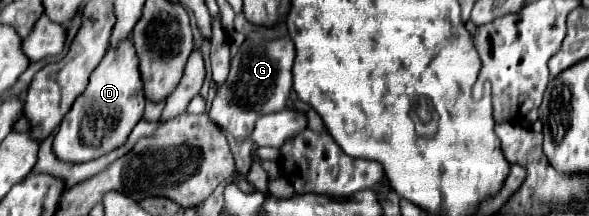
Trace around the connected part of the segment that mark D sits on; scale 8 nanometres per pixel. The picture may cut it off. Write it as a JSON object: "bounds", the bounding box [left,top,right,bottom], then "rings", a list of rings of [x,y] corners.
{"bounds":[53,40,145,164],"rings":[[[131,40],[109,48],[101,64],[91,74],[87,90],[75,100],[73,108],[63,118],[53,138],[53,152],[59,160],[79,164],[109,154],[113,148],[125,144],[133,126],[143,118],[145,96],[137,68],[137,54]]]}

